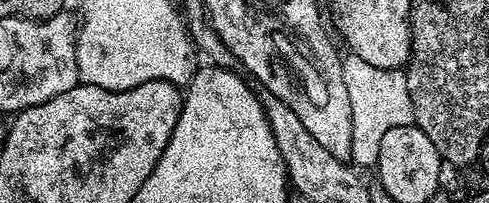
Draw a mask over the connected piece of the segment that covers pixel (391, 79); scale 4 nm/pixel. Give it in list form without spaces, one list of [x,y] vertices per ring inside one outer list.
[[[350,52],[342,60],[343,83],[347,83],[347,95],[351,98],[351,151],[352,164],[376,166],[379,159],[379,143],[383,135],[394,127],[414,124],[411,91],[407,87],[405,73],[401,69],[384,69],[367,63]]]

